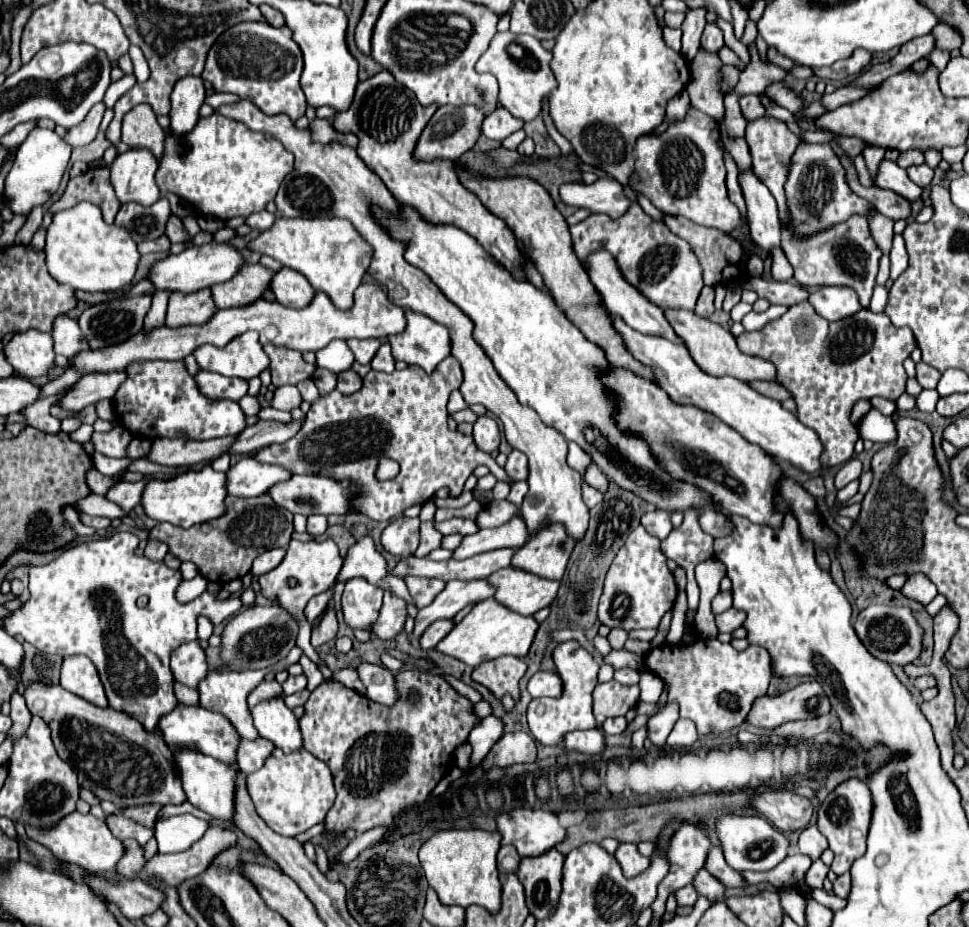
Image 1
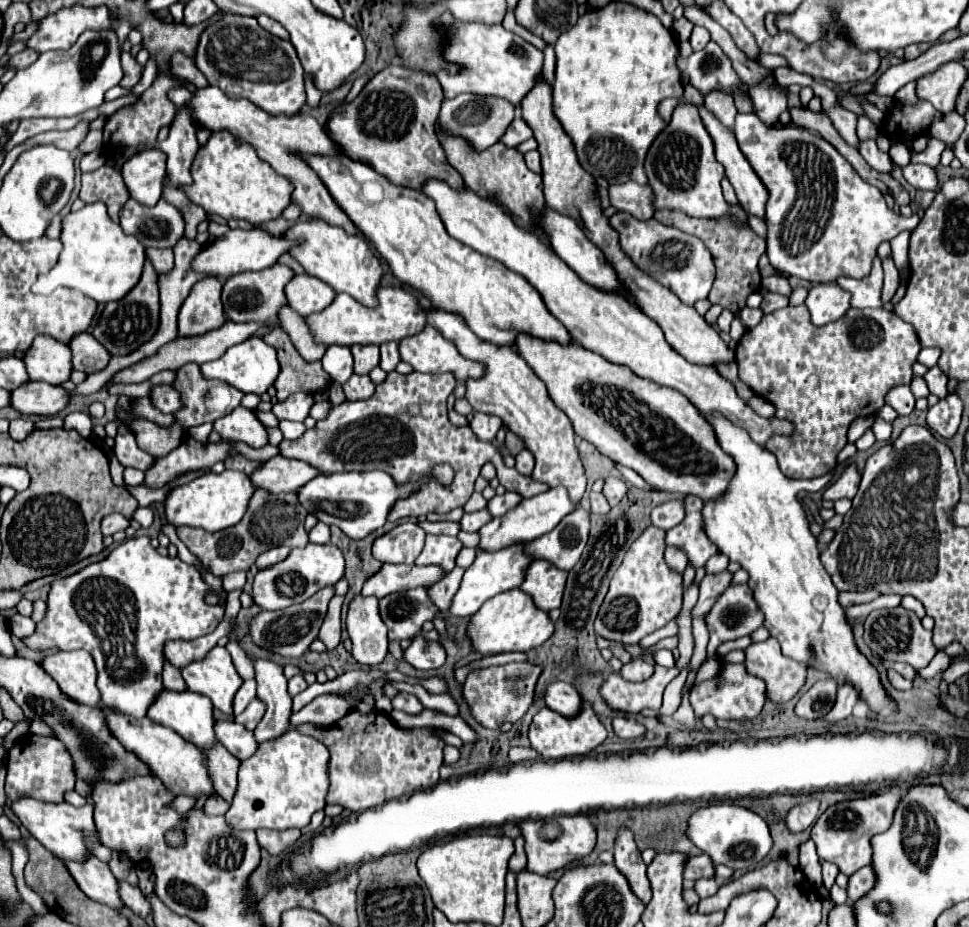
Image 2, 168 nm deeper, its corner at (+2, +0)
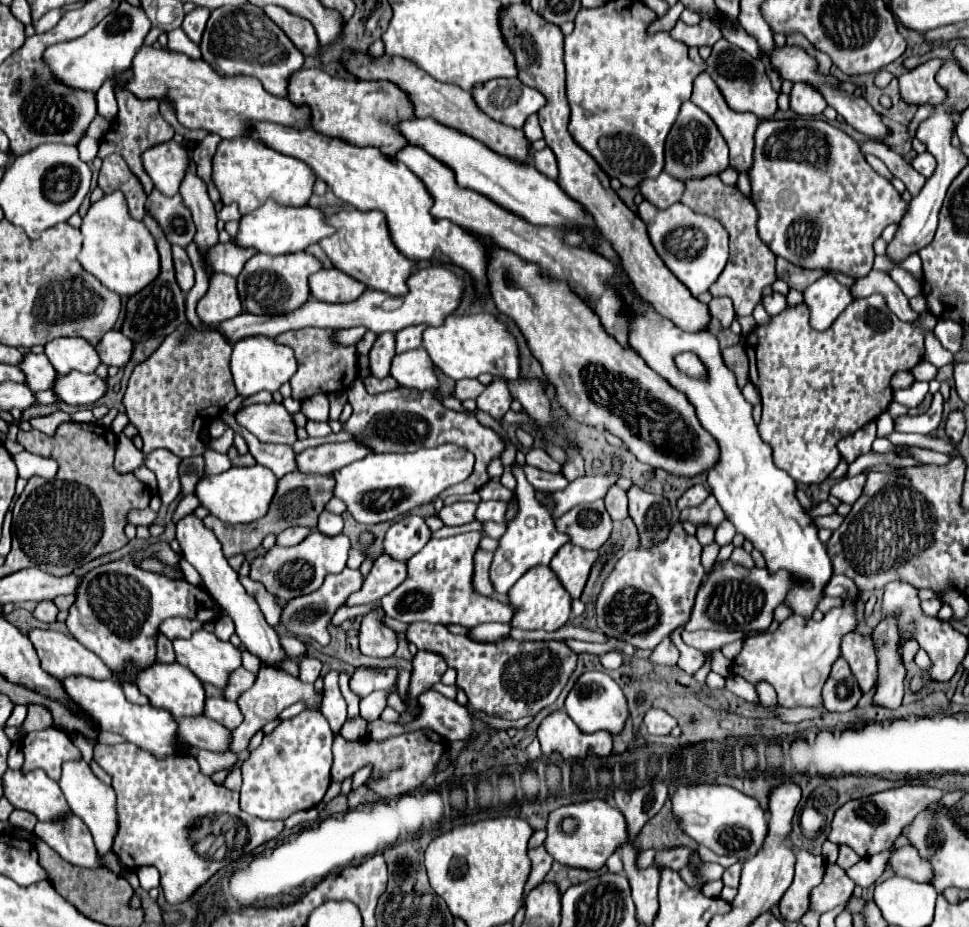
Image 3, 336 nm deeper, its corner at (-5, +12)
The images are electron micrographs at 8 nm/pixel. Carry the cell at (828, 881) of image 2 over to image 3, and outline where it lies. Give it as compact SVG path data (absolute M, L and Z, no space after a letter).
M840 845L840 857L838 857L838 865L842 867L842 869L850 869L852 865L856 865L860 861L860 855L852 849L852 847L848 847L848 845Z

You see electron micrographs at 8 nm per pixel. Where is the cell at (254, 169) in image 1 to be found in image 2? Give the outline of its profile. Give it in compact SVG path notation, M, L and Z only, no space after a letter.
M225 129L213 133L205 145L199 145L191 173L193 183L181 187L181 191L189 197L189 201L223 219L245 219L259 225L279 217L289 205L289 197L293 193L293 183L287 177L261 161L249 143L239 143L237 137Z

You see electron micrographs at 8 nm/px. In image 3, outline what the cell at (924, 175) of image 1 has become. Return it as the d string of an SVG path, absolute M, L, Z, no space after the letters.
M926 151L926 153L918 155L918 157L912 161L912 167L914 167L918 173L922 173L924 177L930 177L930 175L934 173L934 169L936 169L936 159Z

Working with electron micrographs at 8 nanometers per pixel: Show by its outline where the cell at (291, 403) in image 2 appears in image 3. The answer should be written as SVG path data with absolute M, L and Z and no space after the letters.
M318 393L302 401L302 413L312 421L328 421L328 411L330 411L330 401L324 393Z

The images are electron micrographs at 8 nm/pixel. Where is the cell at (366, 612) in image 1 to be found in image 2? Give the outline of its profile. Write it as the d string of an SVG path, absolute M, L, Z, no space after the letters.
M355 595L347 609L347 633L353 641L353 657L365 665L377 665L387 653L387 629L379 615L379 599Z

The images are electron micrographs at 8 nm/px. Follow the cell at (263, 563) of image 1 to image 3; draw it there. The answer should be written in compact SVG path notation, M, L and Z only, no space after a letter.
M290 527L290 529L286 529L286 531L282 531L282 533L278 535L278 545L284 545L284 547L296 545L296 543L300 543L302 539L306 539L310 533L312 533L310 527Z

